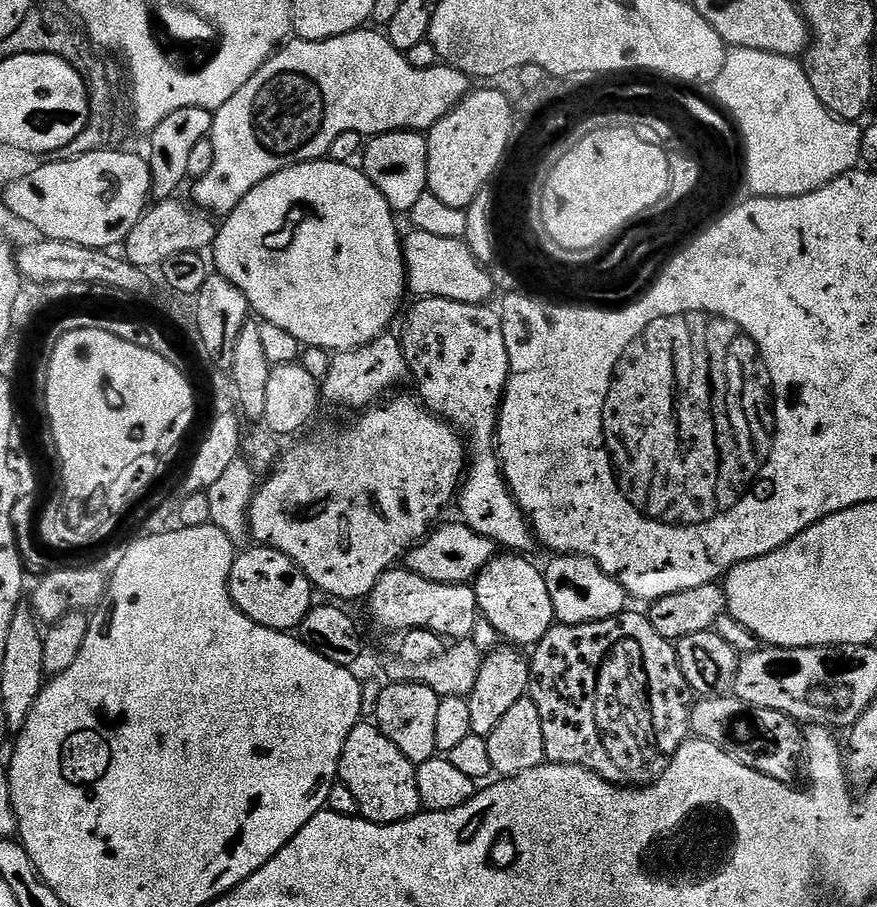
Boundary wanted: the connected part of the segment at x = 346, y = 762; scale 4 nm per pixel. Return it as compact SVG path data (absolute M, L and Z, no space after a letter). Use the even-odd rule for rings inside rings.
M361 722L350 730L350 738L342 746L338 780L354 794L363 819L375 824L393 824L409 820L421 811L416 770L417 765L410 763L375 723Z

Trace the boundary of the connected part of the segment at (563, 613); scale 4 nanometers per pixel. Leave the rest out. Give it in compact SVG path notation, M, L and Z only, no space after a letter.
M556 554L548 568L543 569L546 590L550 590L550 603L561 624L585 624L602 618L610 618L629 607L628 592L617 580L607 576L593 560L585 556Z

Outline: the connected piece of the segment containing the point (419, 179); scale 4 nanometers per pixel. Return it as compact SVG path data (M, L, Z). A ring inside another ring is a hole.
M387 132L373 136L363 145L363 160L363 172L397 214L411 213L418 198L428 192L428 138L423 132Z

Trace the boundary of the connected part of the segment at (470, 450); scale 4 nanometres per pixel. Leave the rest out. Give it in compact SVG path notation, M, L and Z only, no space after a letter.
M433 296L417 299L415 303L404 320L404 329L398 332L398 339L408 363L411 379L414 378L420 383L418 396L424 407L451 424L461 437L466 438L467 468L458 489L459 519L466 526L470 526L470 530L490 538L501 549L512 554L528 554L532 547L537 547L538 541L531 523L524 517L524 512L516 504L512 491L504 481L498 452L494 447L496 424L500 420L500 403L504 401L510 366L500 313L492 306L454 302Z

